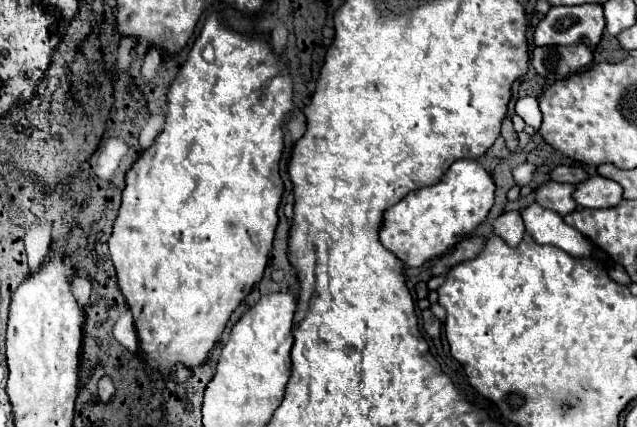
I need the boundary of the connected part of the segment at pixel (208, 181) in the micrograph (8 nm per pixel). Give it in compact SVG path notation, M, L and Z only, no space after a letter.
M211 16L199 38L195 40L187 62L181 66L177 78L173 80L169 88L169 104L167 104L167 116L163 132L157 136L153 146L139 156L139 160L133 164L133 168L127 172L127 186L123 190L123 202L119 208L119 214L113 224L113 234L109 238L109 252L111 260L117 272L117 284L123 292L127 306L133 314L135 330L139 336L139 348L141 358L151 370L159 370L165 376L171 376L175 372L177 364L183 364L185 368L195 368L205 362L211 348L221 338L225 324L231 316L231 312L241 304L241 300L251 292L251 288L261 280L263 270L267 266L269 250L275 236L277 226L277 208L283 194L283 180L279 176L279 158L283 154L283 120L285 114L293 106L293 84L291 76L287 72L287 64L277 56L269 44L269 38L265 36L243 36L233 32L227 24L223 24L219 18Z

